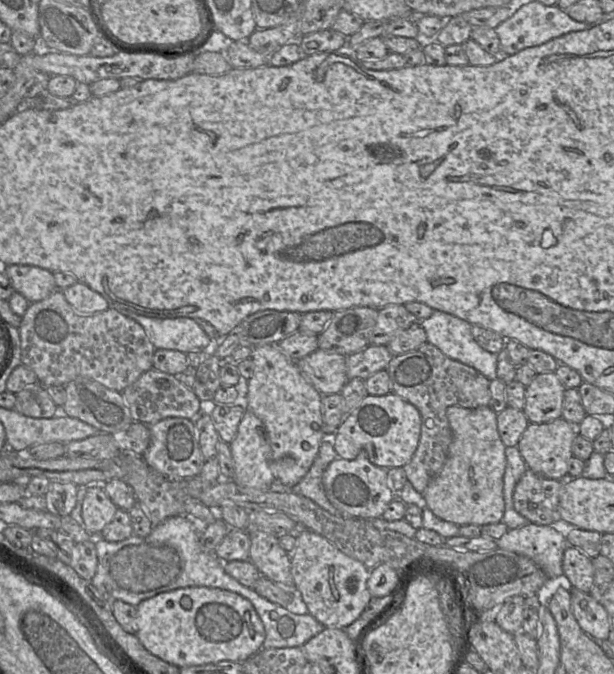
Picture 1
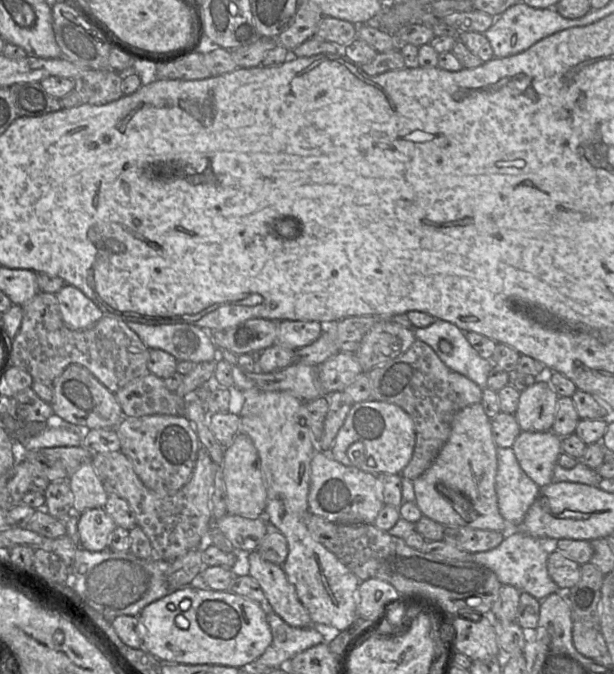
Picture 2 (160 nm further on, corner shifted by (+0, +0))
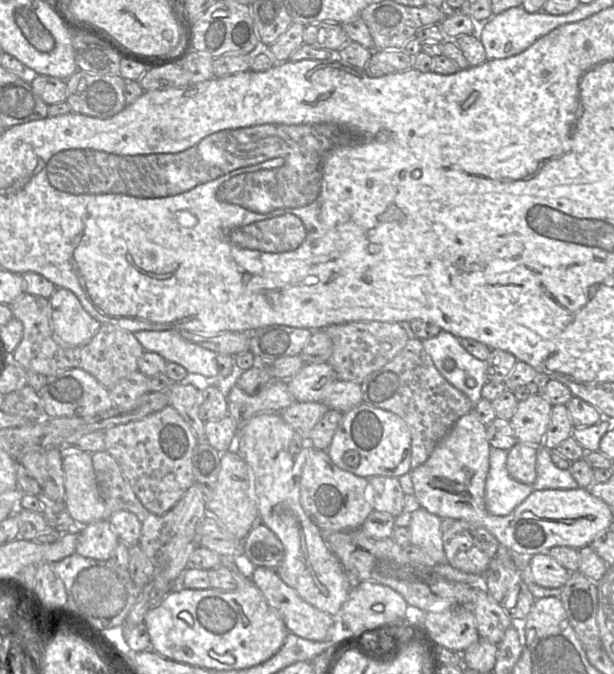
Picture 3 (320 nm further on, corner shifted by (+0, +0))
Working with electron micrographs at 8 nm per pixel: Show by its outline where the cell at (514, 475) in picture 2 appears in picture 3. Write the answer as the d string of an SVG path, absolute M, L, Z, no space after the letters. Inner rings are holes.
M491 447L489 471L485 484L486 510L496 516L507 516L532 492L530 484L514 480L507 470L508 450Z

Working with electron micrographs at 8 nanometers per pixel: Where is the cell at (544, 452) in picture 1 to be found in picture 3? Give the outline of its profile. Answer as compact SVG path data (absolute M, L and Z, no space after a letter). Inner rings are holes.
M518 442L508 450L506 466L514 480L530 485L535 482L538 447Z

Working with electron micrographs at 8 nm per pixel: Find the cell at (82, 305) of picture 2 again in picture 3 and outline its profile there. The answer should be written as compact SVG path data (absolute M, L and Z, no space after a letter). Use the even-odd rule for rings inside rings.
M57 288L49 297L54 340L63 348L87 344L101 327L82 306L78 297L66 288Z

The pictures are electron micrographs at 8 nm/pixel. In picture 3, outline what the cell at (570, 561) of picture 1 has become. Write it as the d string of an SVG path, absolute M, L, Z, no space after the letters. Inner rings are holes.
M548 553L531 556L529 566L533 581L544 588L562 588L571 575Z

